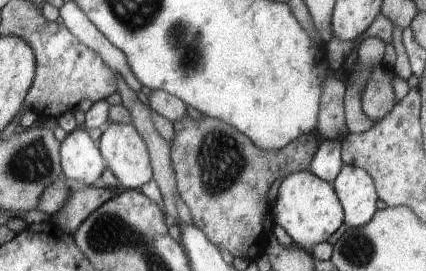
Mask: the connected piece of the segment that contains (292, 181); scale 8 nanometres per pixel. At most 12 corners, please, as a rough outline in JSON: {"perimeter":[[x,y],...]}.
{"perimeter":[[309,170],[282,181],[273,213],[310,251],[345,223],[329,181]]}

